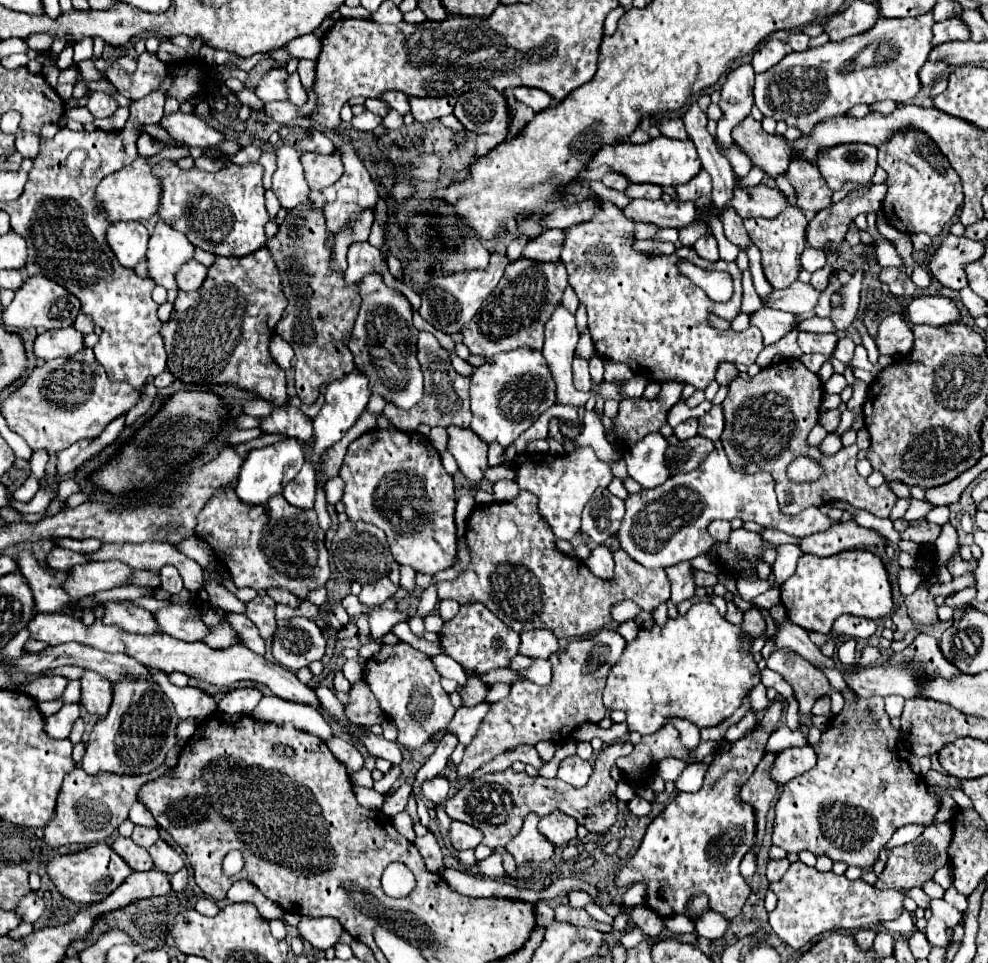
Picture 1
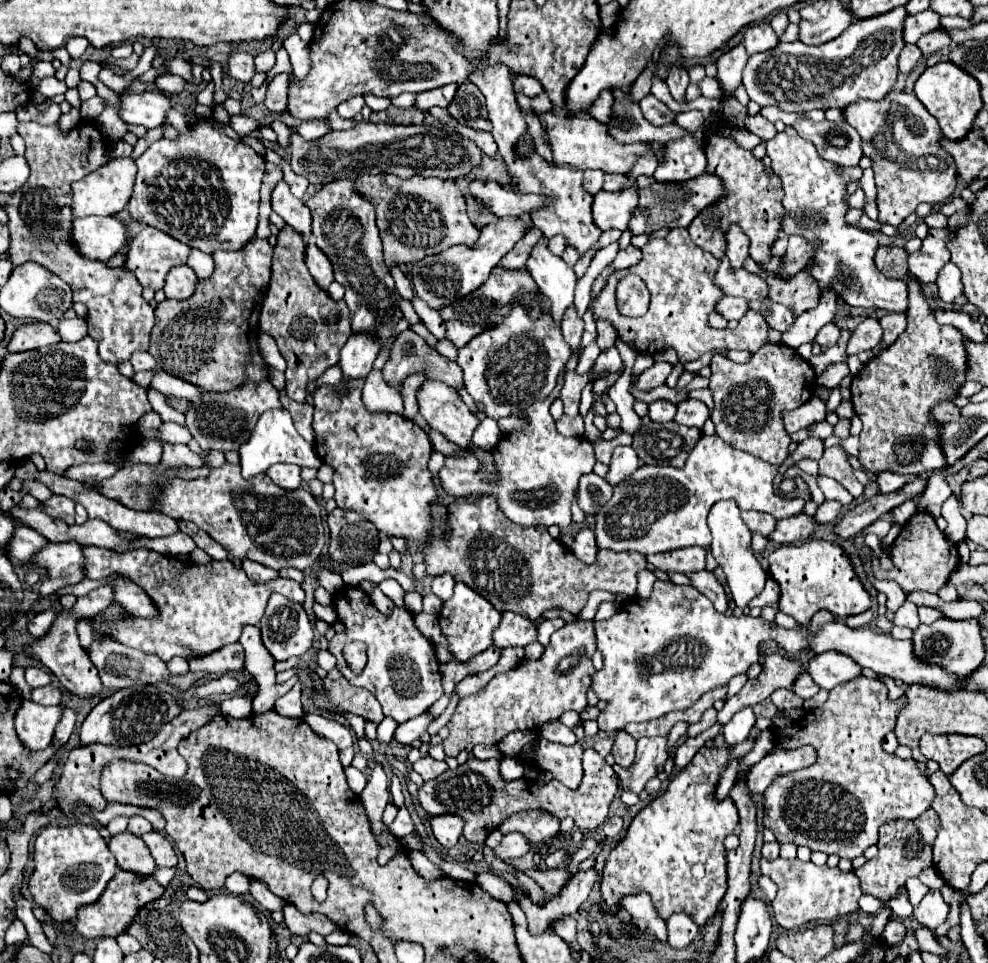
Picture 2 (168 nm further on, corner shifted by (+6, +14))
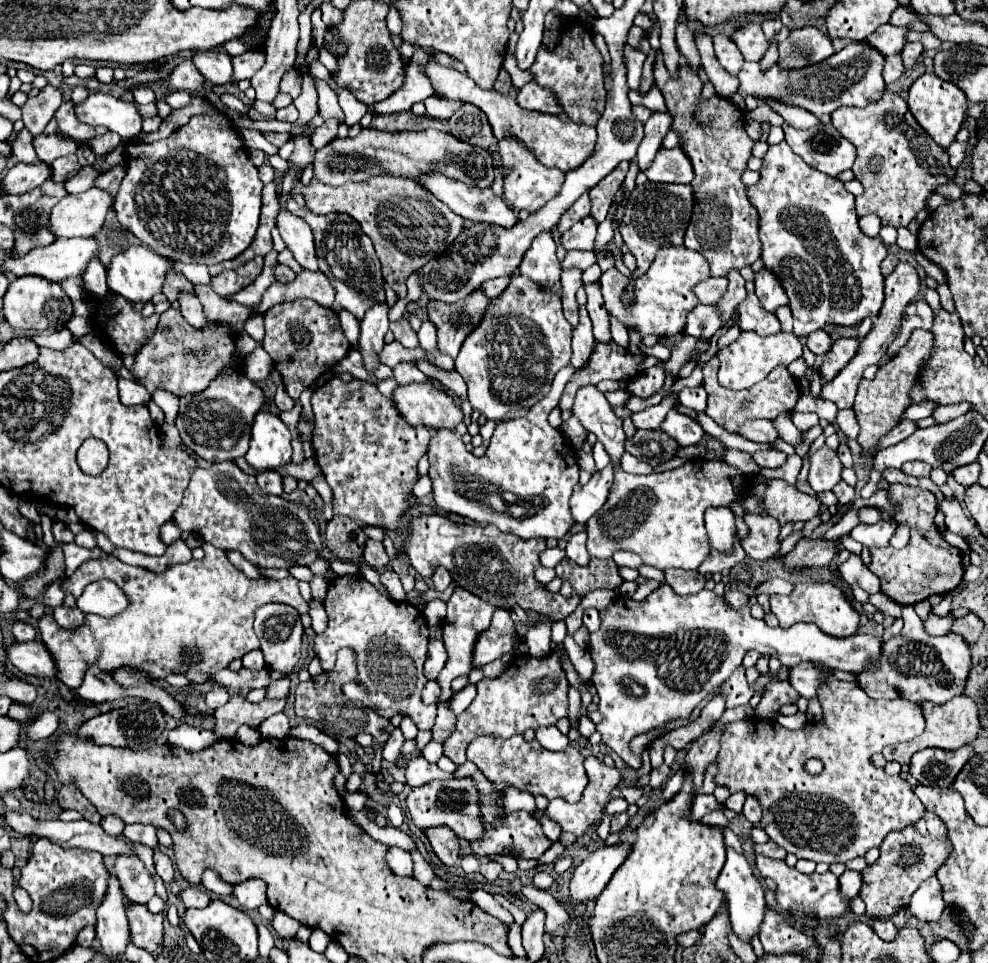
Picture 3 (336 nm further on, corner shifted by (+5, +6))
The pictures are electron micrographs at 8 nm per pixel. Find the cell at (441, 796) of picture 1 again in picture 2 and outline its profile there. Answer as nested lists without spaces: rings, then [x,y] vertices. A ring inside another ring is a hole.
[[[424,756],[424,758],[420,758],[418,762],[414,762],[414,770],[416,770],[424,780],[434,780],[434,778],[438,778],[444,770],[448,770],[448,766],[446,766],[446,762],[438,762],[438,760],[430,758],[430,756]]]

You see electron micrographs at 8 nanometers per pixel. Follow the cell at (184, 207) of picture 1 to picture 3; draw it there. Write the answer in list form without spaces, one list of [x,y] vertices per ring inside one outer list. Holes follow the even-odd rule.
[[[209,110],[205,114],[193,116],[185,126],[177,128],[165,140],[149,144],[127,142],[125,158],[127,172],[115,196],[113,210],[119,224],[133,232],[159,256],[171,258],[175,262],[195,262],[211,266],[239,256],[251,244],[259,224],[263,184],[257,176],[257,168],[249,160],[249,150],[243,138],[233,128],[227,114],[219,110]],[[161,148],[169,148],[173,150],[171,154],[181,156],[161,156]]]

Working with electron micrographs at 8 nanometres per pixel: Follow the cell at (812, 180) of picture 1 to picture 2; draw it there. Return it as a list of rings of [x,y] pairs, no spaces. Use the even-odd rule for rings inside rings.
[[[786,126],[784,132],[766,142],[766,154],[772,160],[772,170],[782,178],[782,186],[786,192],[782,202],[786,208],[786,216],[782,220],[784,232],[788,236],[802,234],[808,240],[818,238],[822,242],[812,260],[812,266],[806,268],[818,280],[820,290],[832,286],[838,292],[840,300],[848,302],[850,306],[906,312],[908,284],[904,280],[890,280],[880,274],[874,266],[878,240],[858,226],[848,226],[844,220],[844,214],[848,210],[844,202],[846,184],[858,180],[862,176],[862,168],[844,168],[844,172],[838,174],[836,166],[820,158],[814,144],[804,140],[792,126]]]

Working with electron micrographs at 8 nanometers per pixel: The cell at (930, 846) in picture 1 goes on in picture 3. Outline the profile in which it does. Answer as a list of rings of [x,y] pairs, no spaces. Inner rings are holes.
[[[925,812],[921,820],[915,824],[889,832],[889,836],[881,844],[881,856],[875,864],[869,864],[861,876],[863,876],[863,886],[859,896],[867,904],[867,916],[869,918],[889,918],[899,914],[903,908],[909,906],[909,900],[913,892],[919,888],[919,884],[933,876],[939,866],[947,860],[951,854],[951,842],[947,838],[947,828],[941,822],[939,816]]]

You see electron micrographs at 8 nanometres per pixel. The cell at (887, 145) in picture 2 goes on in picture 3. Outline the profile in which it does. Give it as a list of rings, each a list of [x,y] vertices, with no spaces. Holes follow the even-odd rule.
[[[885,90],[881,100],[865,108],[837,108],[831,114],[831,122],[857,148],[857,158],[851,170],[855,180],[859,180],[865,188],[863,194],[855,198],[859,216],[877,214],[881,224],[895,228],[907,226],[917,212],[925,208],[925,200],[935,192],[935,188],[955,174],[949,166],[947,150],[935,144],[935,140],[919,128],[907,108],[907,102],[891,90]]]

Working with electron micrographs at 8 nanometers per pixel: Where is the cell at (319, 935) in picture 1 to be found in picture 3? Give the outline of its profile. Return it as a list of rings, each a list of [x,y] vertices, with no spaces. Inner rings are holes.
[[[275,910],[275,914],[273,914],[273,920],[271,920],[271,928],[281,936],[281,938],[293,938],[295,934],[297,934],[297,930],[299,930],[299,922],[297,920],[293,920],[293,918],[289,918],[287,914],[283,914],[283,912],[279,912],[279,910]]]

